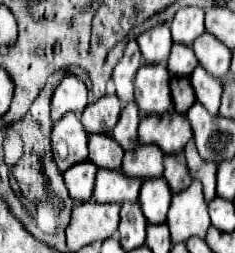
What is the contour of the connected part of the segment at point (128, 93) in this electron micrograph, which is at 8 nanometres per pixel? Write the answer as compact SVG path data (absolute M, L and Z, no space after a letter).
M130 40L122 60L116 64L116 68L112 72L112 82L116 86L116 96L124 104L132 102L132 82L134 82L134 76L136 76L138 68L140 68L140 50L136 48L136 42Z

